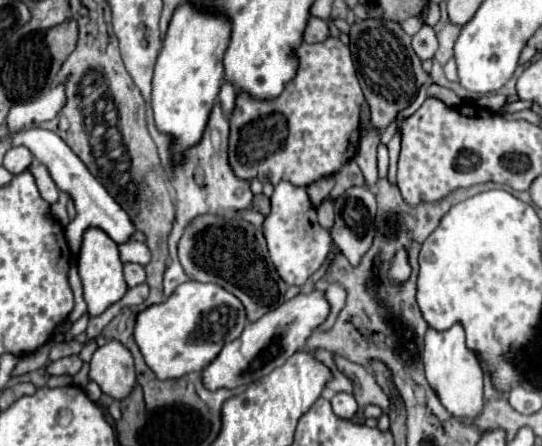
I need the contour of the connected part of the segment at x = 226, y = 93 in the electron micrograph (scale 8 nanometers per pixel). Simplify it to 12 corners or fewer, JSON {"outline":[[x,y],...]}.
{"outline":[[225,81],[219,93],[225,117],[231,117],[237,89]]}

